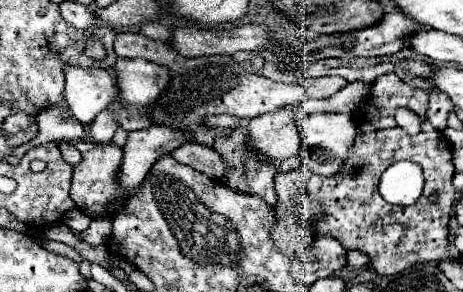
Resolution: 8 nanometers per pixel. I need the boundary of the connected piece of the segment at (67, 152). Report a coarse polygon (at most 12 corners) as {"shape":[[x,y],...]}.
{"shape":[[59,142],[63,160],[71,166],[81,162],[79,150],[71,142]]}

